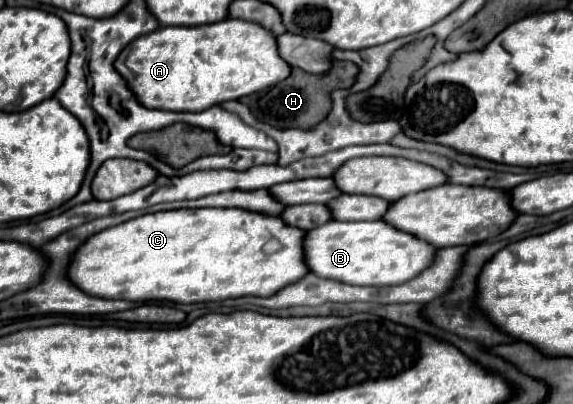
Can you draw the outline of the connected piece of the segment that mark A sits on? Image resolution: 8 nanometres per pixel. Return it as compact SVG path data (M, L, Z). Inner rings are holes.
M222 19L198 27L158 27L134 39L118 55L114 67L144 107L162 111L210 109L276 85L290 73L288 63L278 55L272 33L242 19Z

